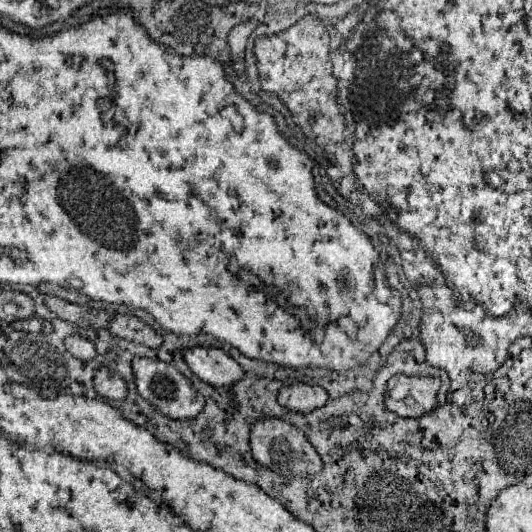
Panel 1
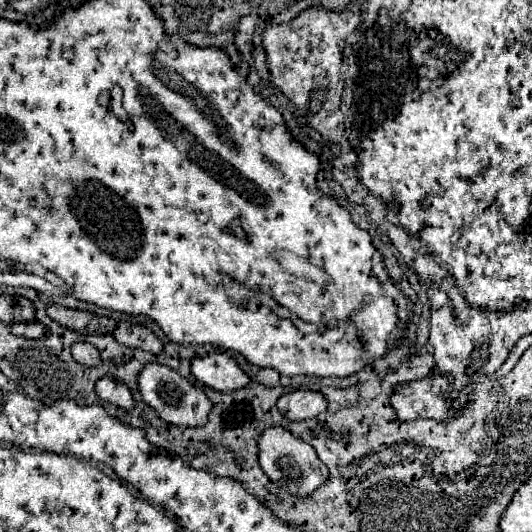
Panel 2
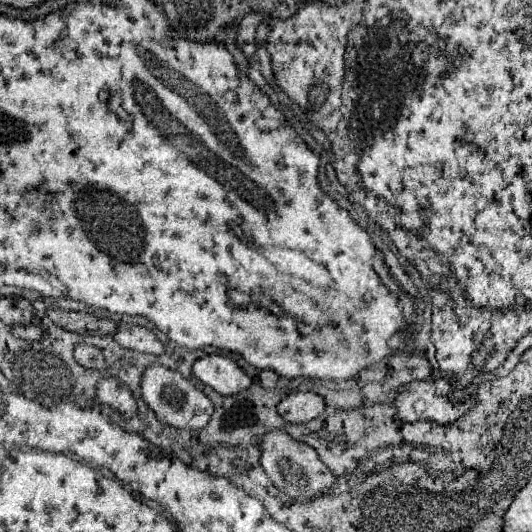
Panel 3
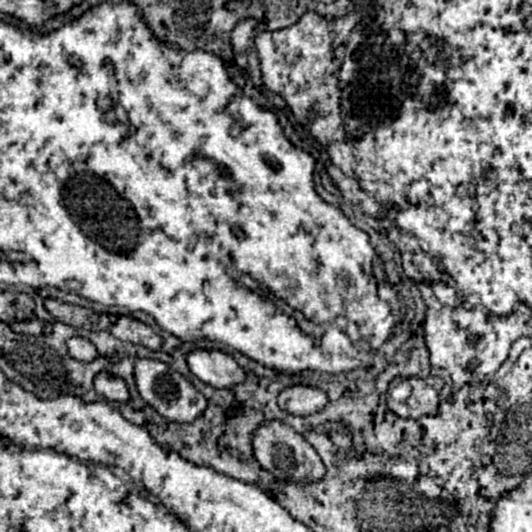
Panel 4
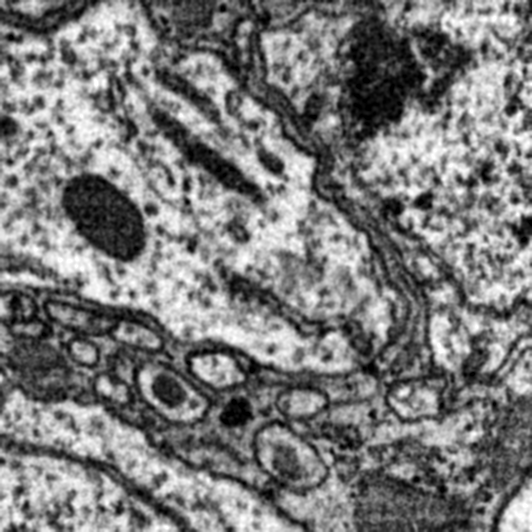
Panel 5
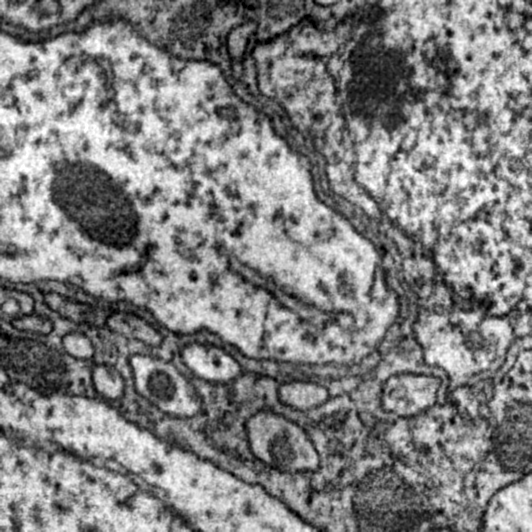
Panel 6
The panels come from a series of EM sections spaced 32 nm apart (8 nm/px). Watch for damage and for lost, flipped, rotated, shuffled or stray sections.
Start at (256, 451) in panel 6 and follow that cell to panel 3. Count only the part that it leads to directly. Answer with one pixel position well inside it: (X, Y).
(290, 464)

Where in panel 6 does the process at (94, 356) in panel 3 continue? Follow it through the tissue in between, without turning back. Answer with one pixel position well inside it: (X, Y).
(78, 345)

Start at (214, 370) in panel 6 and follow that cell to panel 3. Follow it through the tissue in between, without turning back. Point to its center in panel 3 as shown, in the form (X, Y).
(222, 374)

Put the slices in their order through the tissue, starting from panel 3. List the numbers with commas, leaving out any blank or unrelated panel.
3, 2, 5, 4, 1, 6

